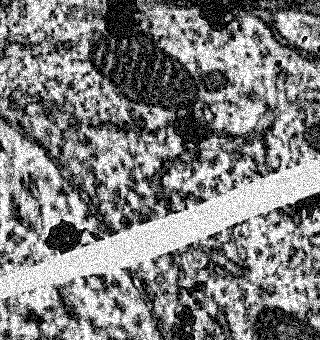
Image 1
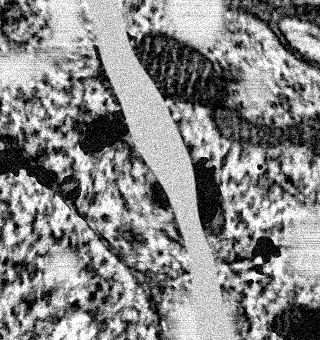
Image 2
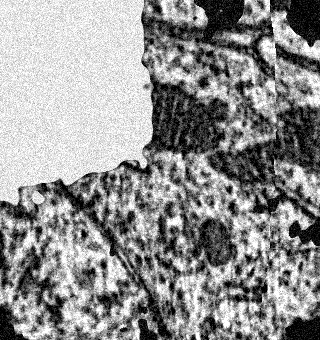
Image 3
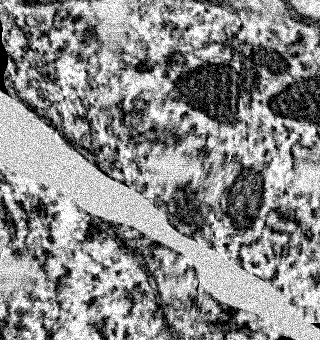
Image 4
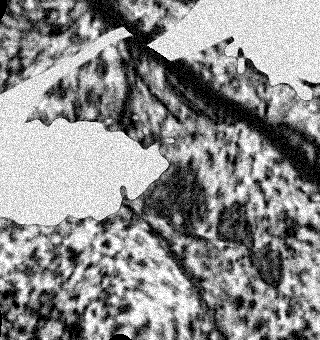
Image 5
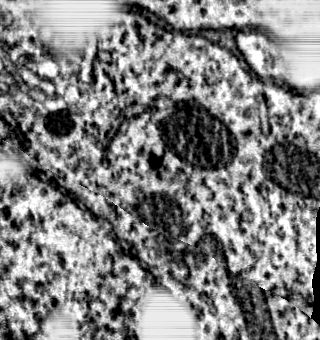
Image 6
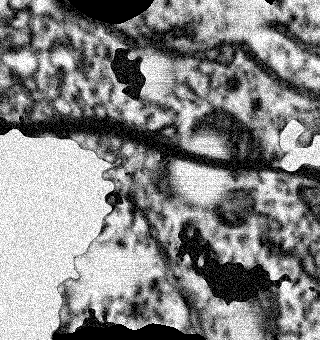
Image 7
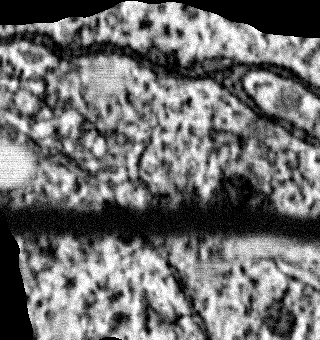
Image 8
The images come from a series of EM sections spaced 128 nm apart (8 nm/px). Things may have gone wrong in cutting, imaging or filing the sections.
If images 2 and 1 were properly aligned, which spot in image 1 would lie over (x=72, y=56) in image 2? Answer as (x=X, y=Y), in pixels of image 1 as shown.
(x=79, y=47)

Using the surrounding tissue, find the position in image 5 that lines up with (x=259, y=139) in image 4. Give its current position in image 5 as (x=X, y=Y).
(x=237, y=165)

